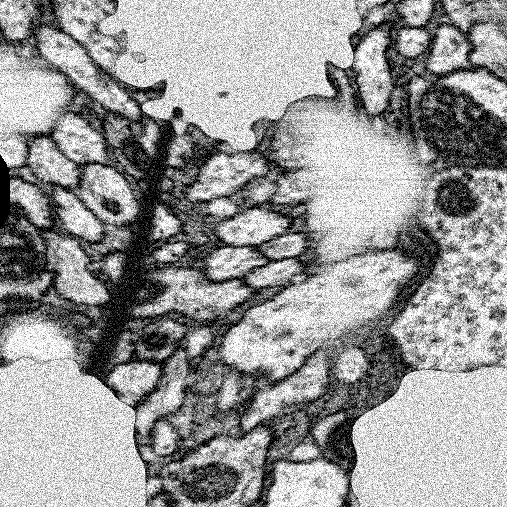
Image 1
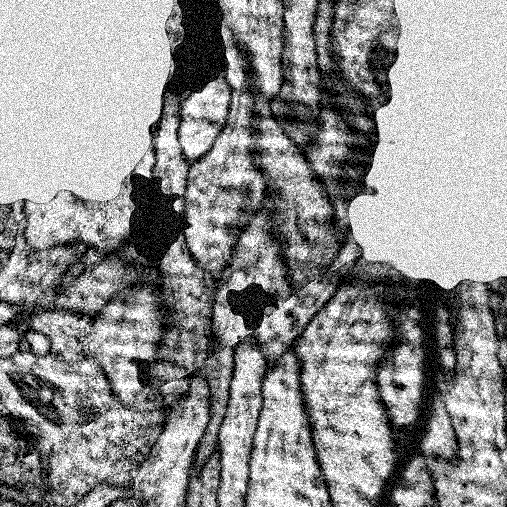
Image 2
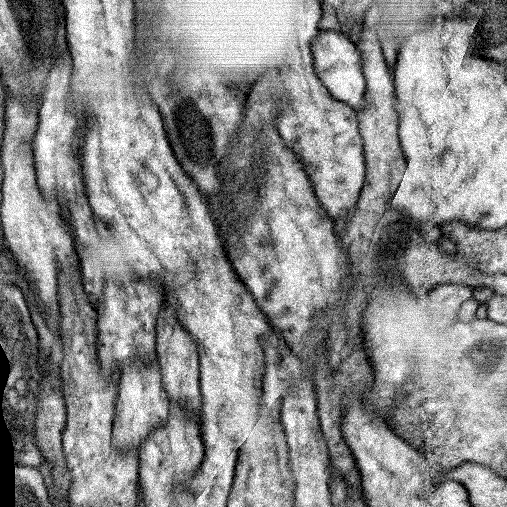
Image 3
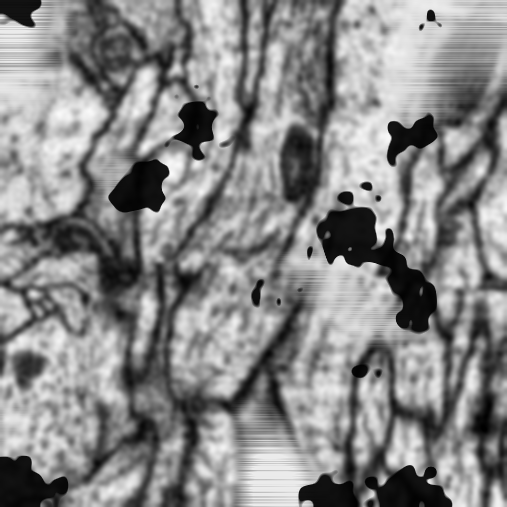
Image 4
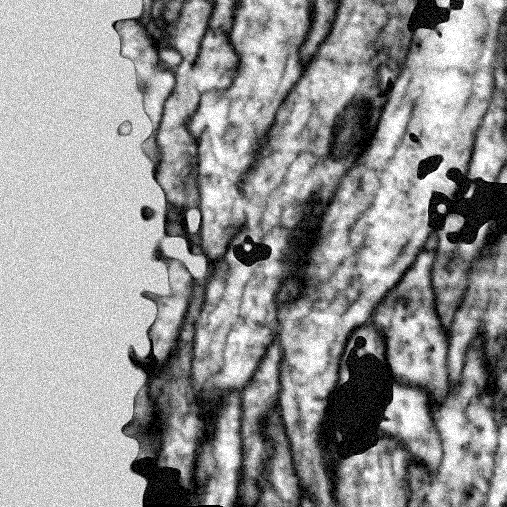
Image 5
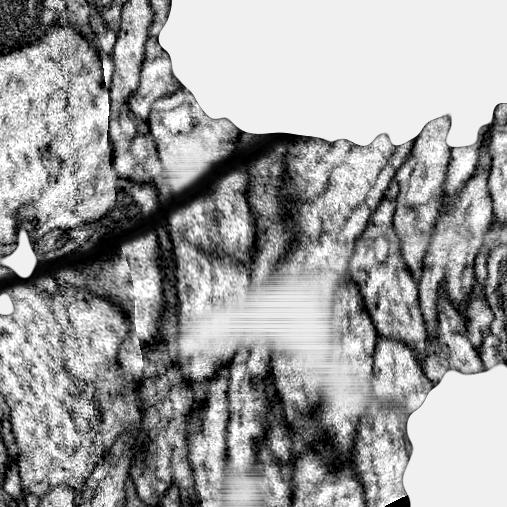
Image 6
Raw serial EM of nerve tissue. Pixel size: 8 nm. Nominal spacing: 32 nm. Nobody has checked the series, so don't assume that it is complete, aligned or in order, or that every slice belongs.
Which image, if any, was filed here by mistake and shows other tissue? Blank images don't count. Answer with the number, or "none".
1

